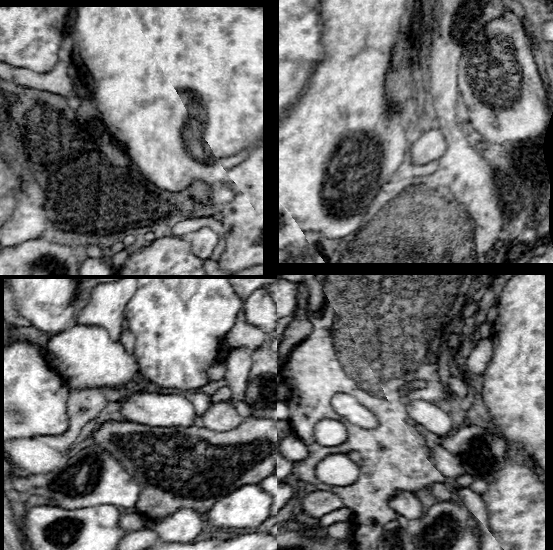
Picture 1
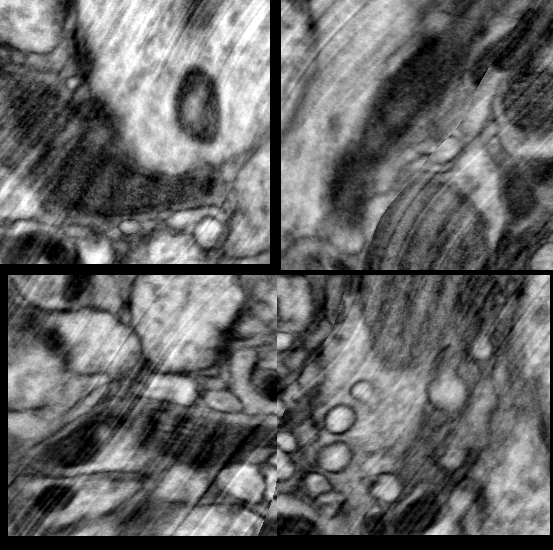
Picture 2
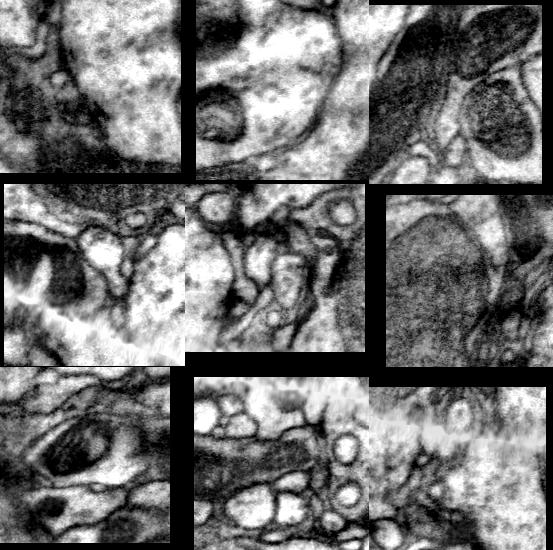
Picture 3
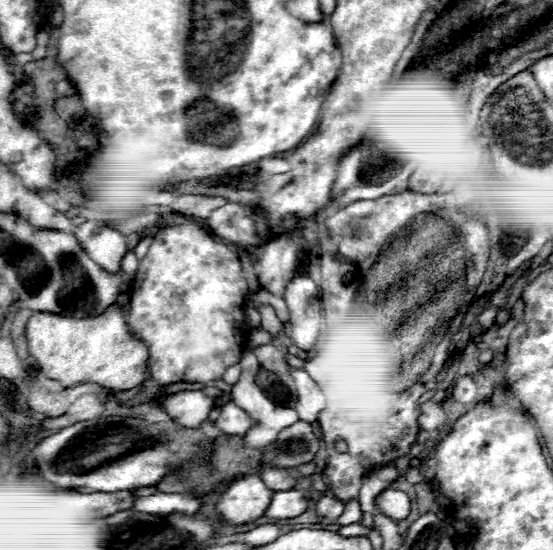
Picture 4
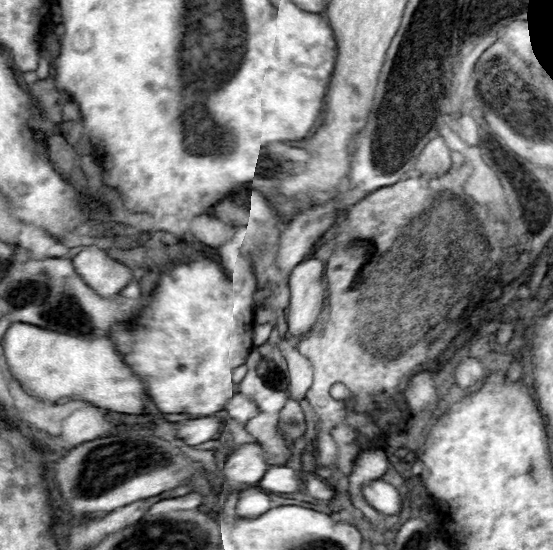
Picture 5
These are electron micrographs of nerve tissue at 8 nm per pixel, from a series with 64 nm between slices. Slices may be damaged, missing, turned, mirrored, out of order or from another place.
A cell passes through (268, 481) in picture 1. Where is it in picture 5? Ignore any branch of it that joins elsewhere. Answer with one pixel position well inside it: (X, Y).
(279, 480)

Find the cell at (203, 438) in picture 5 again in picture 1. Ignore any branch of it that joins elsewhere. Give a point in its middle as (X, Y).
(164, 411)

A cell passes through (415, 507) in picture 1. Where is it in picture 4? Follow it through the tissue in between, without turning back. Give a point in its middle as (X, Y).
(396, 504)

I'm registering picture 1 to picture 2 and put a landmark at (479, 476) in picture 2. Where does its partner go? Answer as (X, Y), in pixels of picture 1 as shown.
(478, 490)

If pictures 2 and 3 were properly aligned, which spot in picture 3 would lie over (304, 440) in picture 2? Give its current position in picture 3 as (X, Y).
(314, 477)

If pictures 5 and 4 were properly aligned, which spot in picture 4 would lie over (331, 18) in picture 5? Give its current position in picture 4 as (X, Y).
(335, 27)

